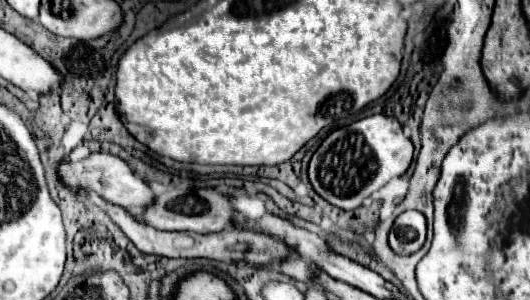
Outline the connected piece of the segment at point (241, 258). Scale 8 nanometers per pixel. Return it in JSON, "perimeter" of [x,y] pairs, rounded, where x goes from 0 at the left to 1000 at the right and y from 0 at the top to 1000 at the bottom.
{"perimeter":[[[202,680],[202,713],[213,727],[213,740],[243,787],[243,800],[274,847],[296,847],[296,853],[315,853],[315,860],[398,860],[398,867],[417,867],[417,873],[474,873],[474,880],[508,880],[515,867],[538,867],[545,853],[560,853],[557,840],[545,833],[530,800],[515,800],[515,787],[500,787],[489,773],[474,767],[425,767],[425,773],[402,773],[402,780],[372,780],[372,773],[304,773],[285,753],[262,747],[251,733],[243,707],[236,707],[225,687]]]}

